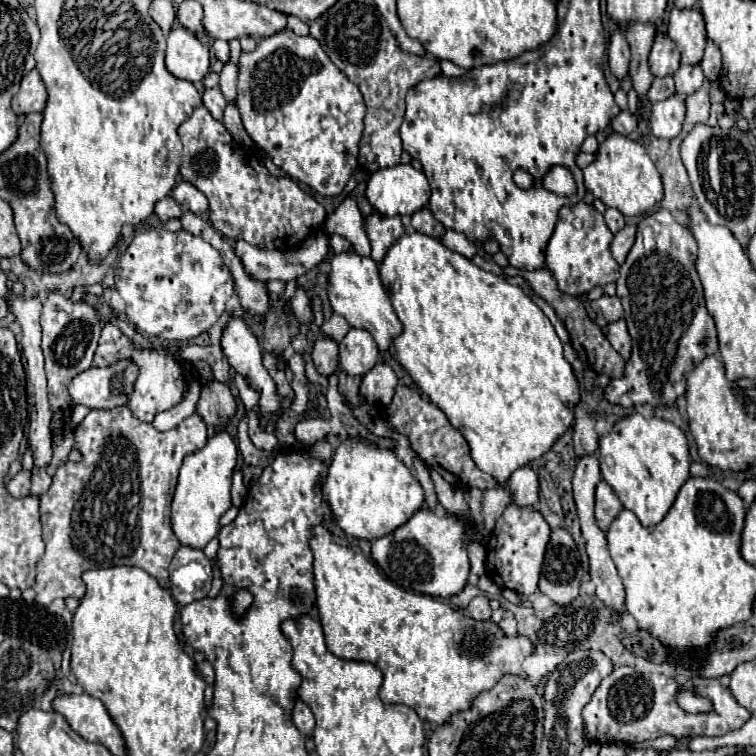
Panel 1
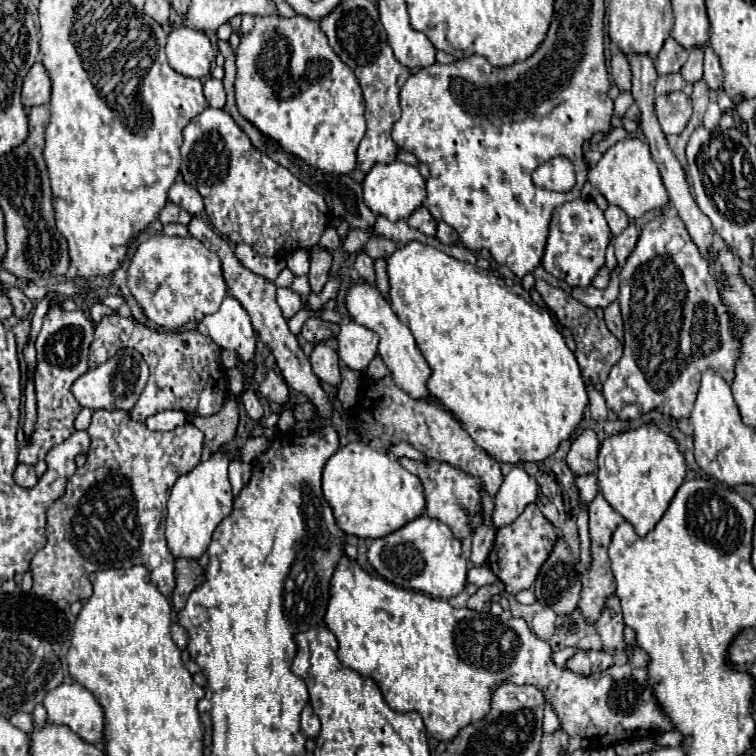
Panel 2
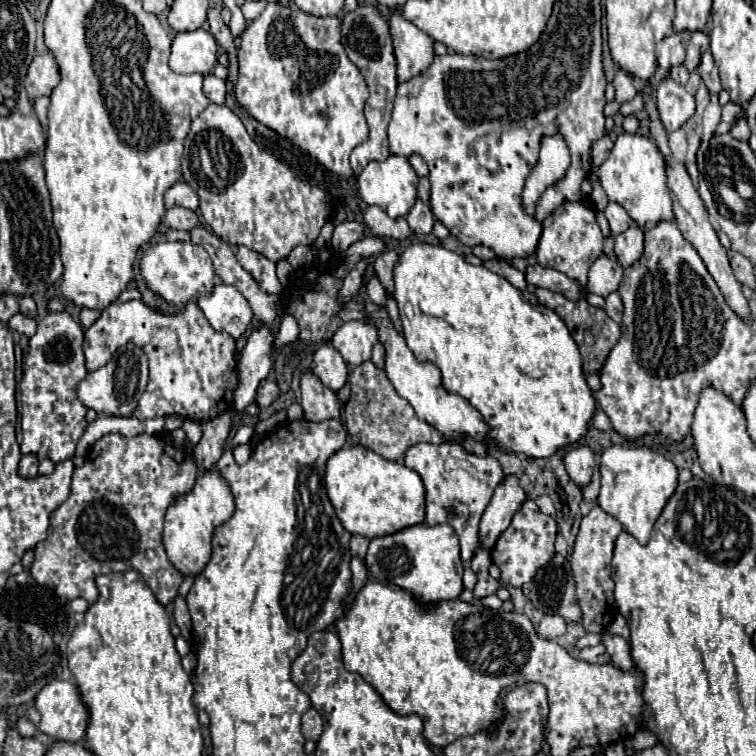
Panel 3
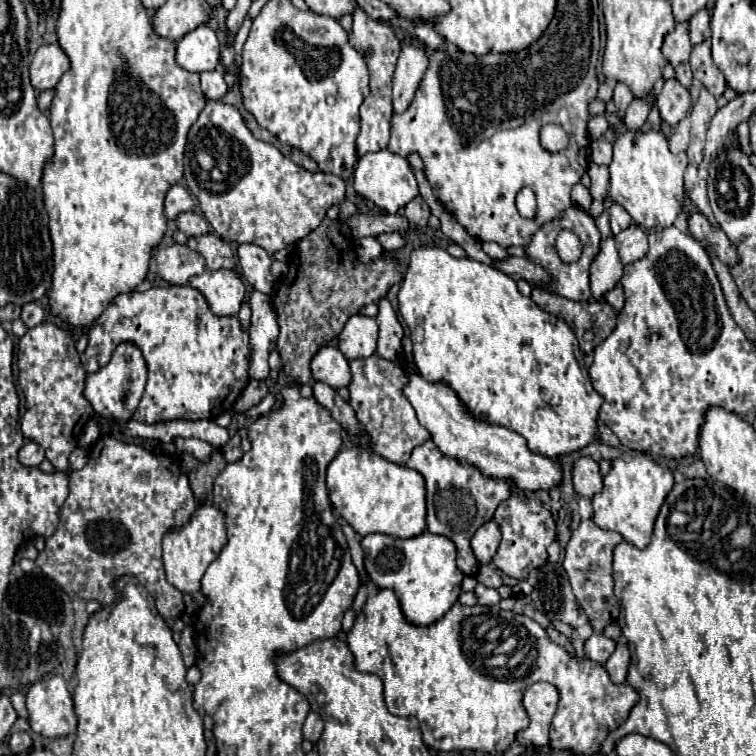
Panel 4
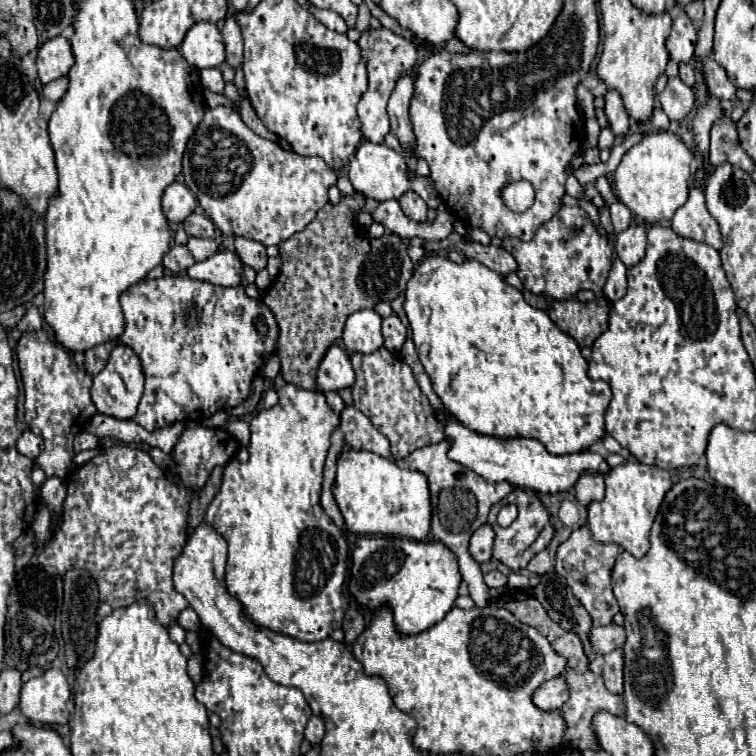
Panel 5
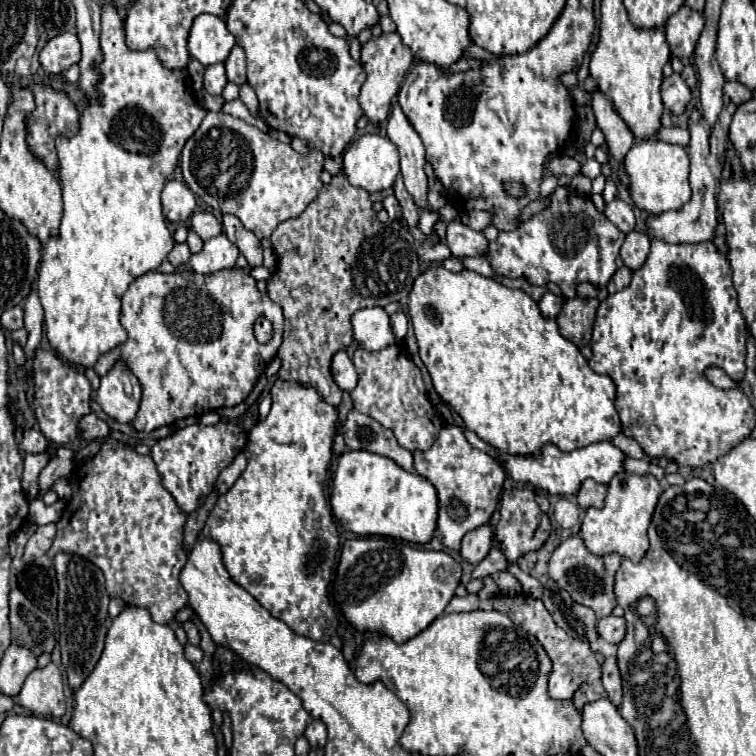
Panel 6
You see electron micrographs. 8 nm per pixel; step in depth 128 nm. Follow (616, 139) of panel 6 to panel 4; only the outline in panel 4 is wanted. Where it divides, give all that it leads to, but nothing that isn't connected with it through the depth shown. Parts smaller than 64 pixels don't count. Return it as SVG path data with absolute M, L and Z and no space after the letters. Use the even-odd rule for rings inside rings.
M616 84L616 88L614 88L614 104L616 104L616 116L620 120L624 118L624 112L630 106L632 100L634 100L634 96L632 96L630 88L626 84Z

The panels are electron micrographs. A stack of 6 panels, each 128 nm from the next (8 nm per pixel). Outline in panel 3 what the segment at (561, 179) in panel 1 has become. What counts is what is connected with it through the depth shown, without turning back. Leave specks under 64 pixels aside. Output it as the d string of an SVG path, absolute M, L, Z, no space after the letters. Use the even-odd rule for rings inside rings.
M560 132L552 136L544 136L540 144L540 160L532 174L526 178L526 186L522 192L522 206L533 216L535 213L535 202L540 194L554 182L558 182L570 166L570 150L566 146L566 140Z

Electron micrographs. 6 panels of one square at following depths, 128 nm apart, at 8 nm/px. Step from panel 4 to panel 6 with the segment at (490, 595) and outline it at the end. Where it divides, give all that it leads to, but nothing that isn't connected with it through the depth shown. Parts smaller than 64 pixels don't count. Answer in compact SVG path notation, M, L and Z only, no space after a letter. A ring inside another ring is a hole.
M446 424L428 452L414 452L414 468L420 476L430 480L438 492L438 534L442 544L452 550L460 550L464 534L490 522L506 478L504 470L492 456L474 448L456 424Z

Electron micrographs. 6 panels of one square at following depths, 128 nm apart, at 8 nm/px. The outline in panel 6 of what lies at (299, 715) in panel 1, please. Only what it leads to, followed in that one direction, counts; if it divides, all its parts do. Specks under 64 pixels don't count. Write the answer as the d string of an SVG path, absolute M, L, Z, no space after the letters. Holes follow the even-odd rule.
M312 720L304 732L312 748L322 748L326 744L326 726L320 720Z

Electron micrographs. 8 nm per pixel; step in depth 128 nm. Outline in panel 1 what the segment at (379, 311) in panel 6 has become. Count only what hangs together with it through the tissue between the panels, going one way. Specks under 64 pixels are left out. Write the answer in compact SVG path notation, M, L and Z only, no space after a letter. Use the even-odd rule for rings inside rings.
M350 328L350 332L338 342L340 346L340 368L348 376L362 376L376 364L378 346L368 330Z

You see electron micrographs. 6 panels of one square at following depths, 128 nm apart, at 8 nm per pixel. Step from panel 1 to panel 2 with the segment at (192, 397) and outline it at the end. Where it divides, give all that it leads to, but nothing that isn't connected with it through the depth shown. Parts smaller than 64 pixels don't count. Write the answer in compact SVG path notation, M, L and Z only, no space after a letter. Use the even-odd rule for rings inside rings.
M166 410L166 412L158 412L150 418L144 420L146 428L148 430L160 430L160 432L166 432L166 430L172 430L180 424L186 424L190 422L190 416L186 412L180 412L180 410Z

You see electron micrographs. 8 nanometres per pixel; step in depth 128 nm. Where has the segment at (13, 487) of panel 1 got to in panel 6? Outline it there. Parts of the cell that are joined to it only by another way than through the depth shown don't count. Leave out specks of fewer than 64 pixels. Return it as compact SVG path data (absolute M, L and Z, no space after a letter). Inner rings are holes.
M26 430L22 446L24 446L24 452L36 454L36 452L44 452L48 442L46 442L46 438L44 438L44 434L40 430Z

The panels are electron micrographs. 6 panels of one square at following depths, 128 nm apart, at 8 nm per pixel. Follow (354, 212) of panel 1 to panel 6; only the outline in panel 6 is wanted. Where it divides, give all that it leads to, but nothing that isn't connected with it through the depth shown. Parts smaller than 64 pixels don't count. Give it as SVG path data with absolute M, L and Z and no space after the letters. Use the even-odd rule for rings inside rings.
M396 312L392 314L392 330L396 332L396 338L402 342L406 332L408 332L408 318L404 312Z

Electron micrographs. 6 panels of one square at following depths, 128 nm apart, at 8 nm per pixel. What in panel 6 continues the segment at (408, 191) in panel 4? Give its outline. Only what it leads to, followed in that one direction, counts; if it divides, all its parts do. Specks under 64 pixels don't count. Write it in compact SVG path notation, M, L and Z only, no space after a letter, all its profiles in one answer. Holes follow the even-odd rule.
M362 134L360 138L354 138L346 146L342 158L348 182L370 194L392 188L394 178L400 172L396 146L380 134Z

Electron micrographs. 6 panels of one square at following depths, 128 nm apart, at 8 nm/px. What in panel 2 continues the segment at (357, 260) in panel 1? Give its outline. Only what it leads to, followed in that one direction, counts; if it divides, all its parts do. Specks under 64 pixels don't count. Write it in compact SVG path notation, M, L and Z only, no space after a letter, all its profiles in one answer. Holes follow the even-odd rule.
M356 282L350 286L348 296L346 296L346 306L350 312L350 318L370 330L374 330L380 336L380 346L378 346L378 354L382 356L384 364L390 370L392 380L396 382L396 386L400 390L404 390L408 396L416 398L416 400L428 400L430 392L426 388L426 382L430 378L430 366L424 360L424 356L420 354L420 350L416 348L414 336L408 330L408 326L404 326L398 316L392 312L390 304L380 296L378 288L374 284L366 284L366 282Z

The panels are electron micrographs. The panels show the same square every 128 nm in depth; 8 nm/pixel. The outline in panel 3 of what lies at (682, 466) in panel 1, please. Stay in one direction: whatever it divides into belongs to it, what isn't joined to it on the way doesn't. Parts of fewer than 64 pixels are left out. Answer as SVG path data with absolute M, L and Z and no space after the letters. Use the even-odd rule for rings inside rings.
M612 446L600 458L600 474L602 488L598 494L598 506L606 514L614 516L622 524L622 528L632 534L640 544L646 544L650 540L650 532L654 528L656 518L676 490L678 468L662 454L646 446Z

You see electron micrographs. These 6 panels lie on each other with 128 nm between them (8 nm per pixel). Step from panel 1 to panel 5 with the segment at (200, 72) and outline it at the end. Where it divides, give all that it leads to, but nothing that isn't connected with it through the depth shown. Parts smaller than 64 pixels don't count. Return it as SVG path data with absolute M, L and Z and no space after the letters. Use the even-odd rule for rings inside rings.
M198 22L194 24L182 46L180 46L182 56L192 64L194 68L212 68L220 66L224 62L224 38L218 30L216 24L212 22Z

